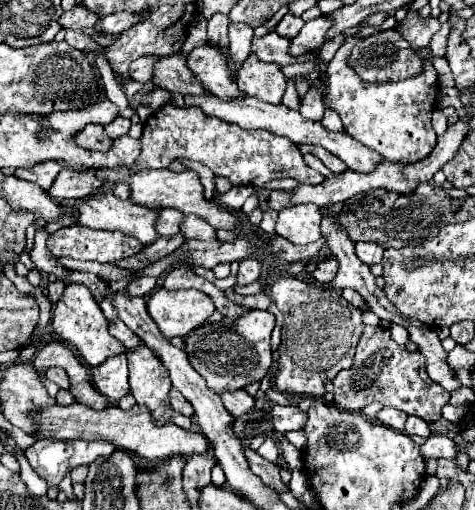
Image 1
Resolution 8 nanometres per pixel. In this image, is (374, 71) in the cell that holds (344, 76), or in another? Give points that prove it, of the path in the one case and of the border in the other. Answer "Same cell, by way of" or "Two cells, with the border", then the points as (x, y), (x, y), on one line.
Two cells, with the border (360, 39), (357, 45), (353, 46), (348, 59), (348, 65), (354, 68), (354, 71), (362, 79), (365, 79), (365, 82), (388, 84), (413, 78)

